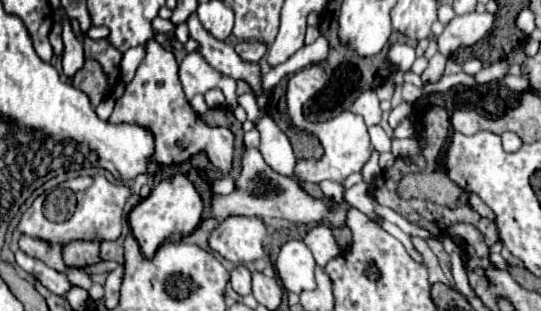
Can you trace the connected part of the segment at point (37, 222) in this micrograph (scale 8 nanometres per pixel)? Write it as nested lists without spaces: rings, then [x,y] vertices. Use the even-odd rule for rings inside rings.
[[[103,175],[95,177],[75,177],[67,181],[67,187],[75,191],[77,197],[77,209],[71,215],[69,221],[65,223],[53,223],[45,219],[43,205],[46,198],[45,194],[40,195],[33,201],[33,205],[23,213],[19,231],[31,237],[45,239],[49,243],[69,243],[69,241],[115,241],[121,235],[121,219],[123,219],[123,207],[127,197],[131,197],[133,189],[127,185],[115,185],[107,181]]]

